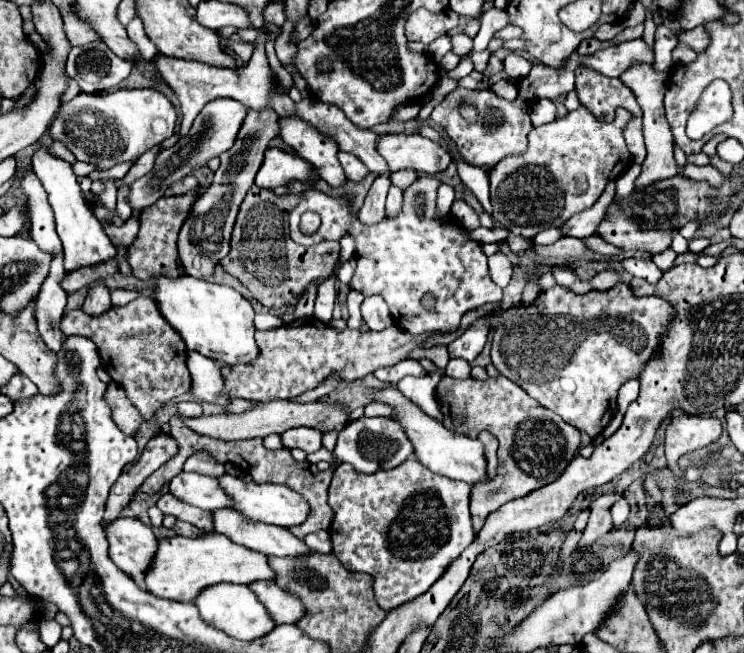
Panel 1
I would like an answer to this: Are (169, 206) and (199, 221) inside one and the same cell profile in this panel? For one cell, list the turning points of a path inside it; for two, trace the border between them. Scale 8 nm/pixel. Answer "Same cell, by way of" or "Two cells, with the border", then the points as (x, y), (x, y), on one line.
Two cells, with the border (181, 265), (180, 255), (178, 254), (178, 236), (183, 223), (185, 223), (187, 217), (190, 217), (193, 205), (203, 190)

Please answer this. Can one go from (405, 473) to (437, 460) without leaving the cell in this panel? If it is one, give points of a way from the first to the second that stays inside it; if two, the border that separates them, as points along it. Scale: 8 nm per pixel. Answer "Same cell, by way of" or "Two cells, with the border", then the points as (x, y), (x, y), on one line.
Two cells, with the border (416, 456), (433, 473), (468, 483), (473, 487)

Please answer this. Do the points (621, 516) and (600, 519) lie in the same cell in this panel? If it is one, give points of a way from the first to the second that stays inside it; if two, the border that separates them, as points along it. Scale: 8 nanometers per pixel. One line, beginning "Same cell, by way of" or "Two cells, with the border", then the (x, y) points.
Two cells, with the border (614, 527), (611, 509), (613, 508), (613, 505), (617, 503), (618, 500), (621, 500), (622, 496)

